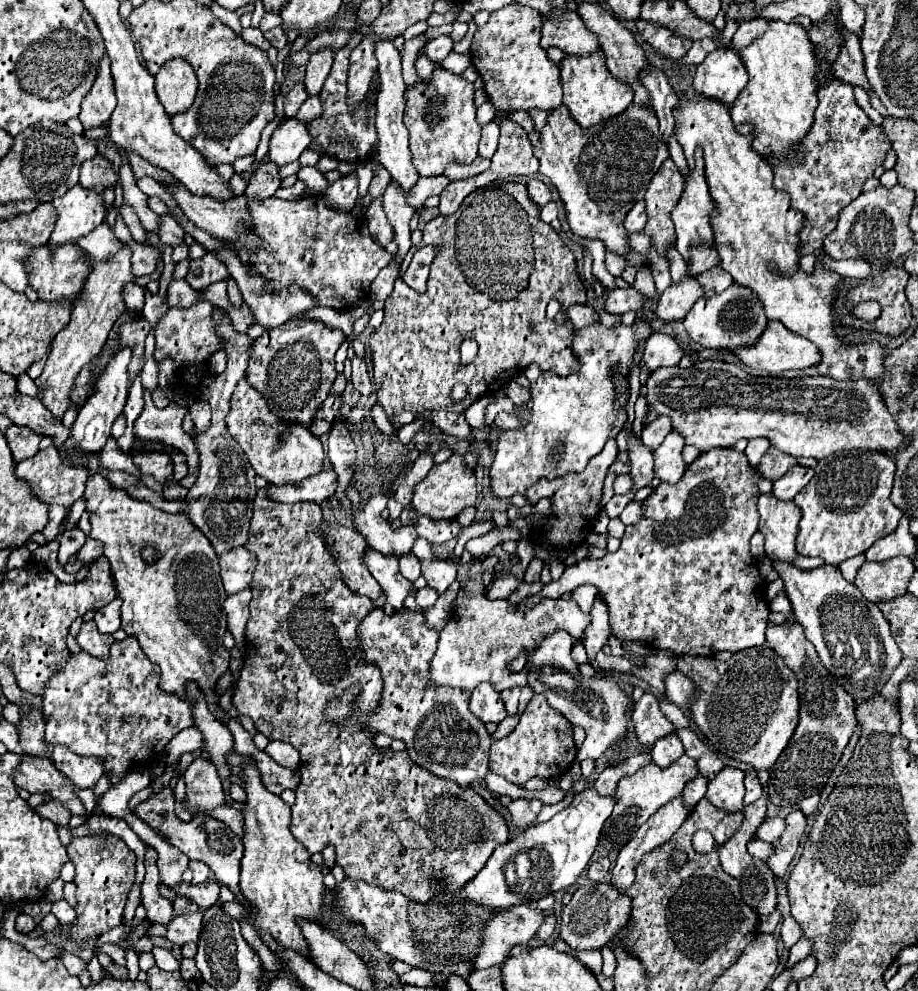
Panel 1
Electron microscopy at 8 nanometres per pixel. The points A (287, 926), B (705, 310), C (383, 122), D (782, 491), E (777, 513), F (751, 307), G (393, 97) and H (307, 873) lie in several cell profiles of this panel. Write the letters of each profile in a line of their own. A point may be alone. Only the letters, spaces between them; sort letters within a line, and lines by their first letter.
A H
B F
C G
D
E

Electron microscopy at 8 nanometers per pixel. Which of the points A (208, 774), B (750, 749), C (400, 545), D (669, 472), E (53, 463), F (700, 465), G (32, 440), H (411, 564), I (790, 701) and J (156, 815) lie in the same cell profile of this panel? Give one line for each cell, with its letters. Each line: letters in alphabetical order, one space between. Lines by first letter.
A
B I
C
D
E
F
G
H
J

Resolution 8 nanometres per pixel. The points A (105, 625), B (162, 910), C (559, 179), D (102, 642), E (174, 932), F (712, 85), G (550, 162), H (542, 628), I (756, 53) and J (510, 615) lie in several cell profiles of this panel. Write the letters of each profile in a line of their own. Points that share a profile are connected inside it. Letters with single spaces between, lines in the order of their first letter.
A
B
C G
D
E
F
H J
I

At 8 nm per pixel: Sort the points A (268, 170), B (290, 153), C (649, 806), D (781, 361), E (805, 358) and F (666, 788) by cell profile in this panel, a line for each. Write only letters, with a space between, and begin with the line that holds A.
A
B
C F
D E

